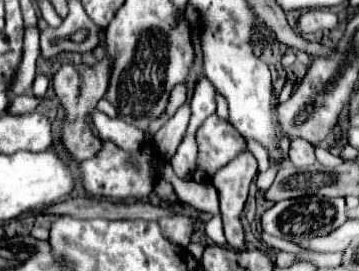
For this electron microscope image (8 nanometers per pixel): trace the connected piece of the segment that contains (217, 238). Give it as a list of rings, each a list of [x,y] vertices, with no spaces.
[[[215,213],[215,215],[211,217],[211,221],[205,225],[205,233],[207,233],[207,237],[209,237],[215,245],[221,245],[221,247],[227,245],[225,235],[223,235],[223,227],[221,227],[221,215],[219,215],[219,213]]]

